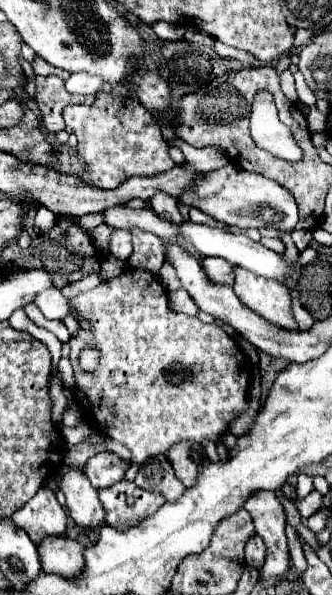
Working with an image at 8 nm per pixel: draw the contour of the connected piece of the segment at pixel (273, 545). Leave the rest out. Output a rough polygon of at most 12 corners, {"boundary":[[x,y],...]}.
{"boundary":[[273,491],[243,505],[267,545],[263,579],[285,579],[285,511]]}

